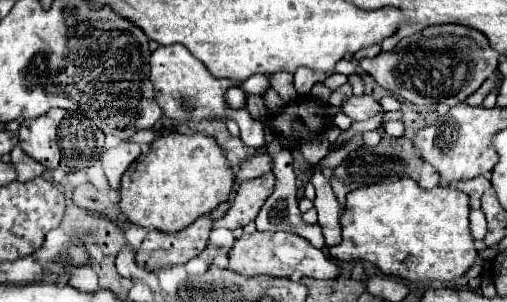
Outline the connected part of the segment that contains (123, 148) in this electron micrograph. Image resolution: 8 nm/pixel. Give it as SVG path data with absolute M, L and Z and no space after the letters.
M120 141L116 147L104 149L100 161L102 161L104 175L108 177L108 183L112 185L112 189L120 187L122 173L128 169L128 165L138 155L140 155L140 147L138 147L138 143L132 143L132 141Z

